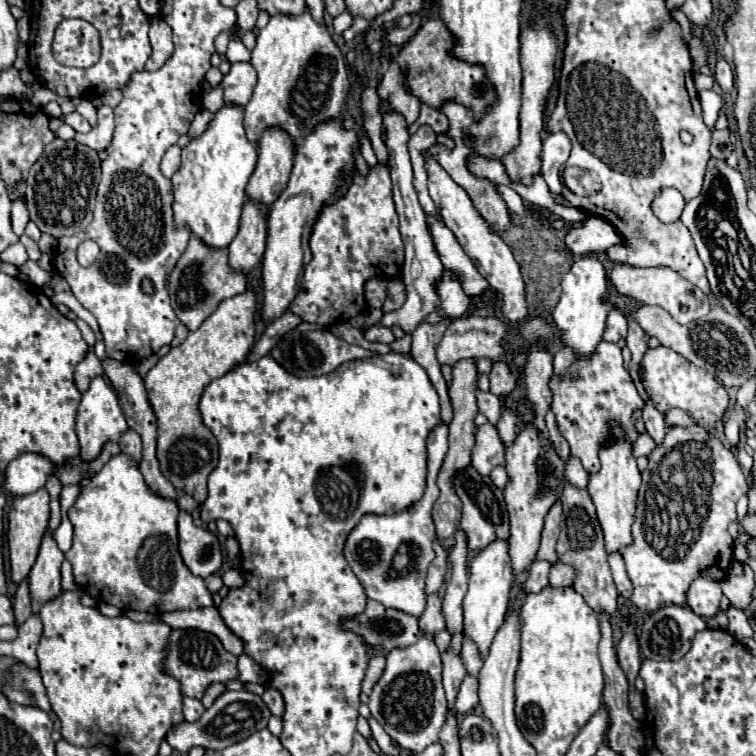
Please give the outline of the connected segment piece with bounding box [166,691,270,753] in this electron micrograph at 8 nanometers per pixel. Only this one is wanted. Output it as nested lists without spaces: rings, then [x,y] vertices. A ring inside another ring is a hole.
[[[224,691],[210,709],[198,719],[196,723],[182,721],[174,729],[168,731],[166,741],[180,753],[188,753],[192,747],[200,745],[204,749],[222,749],[228,745],[234,745],[246,737],[250,737],[256,731],[262,731],[270,719],[270,711],[264,705],[264,701],[250,693],[250,691]]]

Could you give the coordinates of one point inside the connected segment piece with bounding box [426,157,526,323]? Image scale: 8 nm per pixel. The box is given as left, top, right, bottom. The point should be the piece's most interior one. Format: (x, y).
(492, 256)

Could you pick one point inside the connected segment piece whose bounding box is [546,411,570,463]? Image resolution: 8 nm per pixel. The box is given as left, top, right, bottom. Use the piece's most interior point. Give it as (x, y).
(561, 447)

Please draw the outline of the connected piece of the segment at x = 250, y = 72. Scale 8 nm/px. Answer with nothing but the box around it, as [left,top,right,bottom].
[222,63,256,107]

